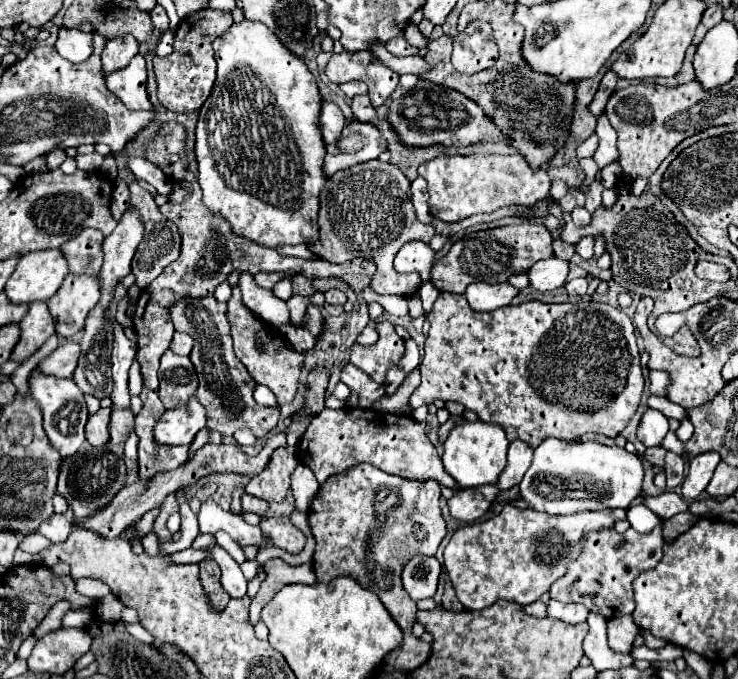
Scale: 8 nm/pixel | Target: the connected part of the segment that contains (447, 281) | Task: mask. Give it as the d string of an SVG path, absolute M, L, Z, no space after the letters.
M523 221L521 225L507 225L507 227L469 233L457 243L453 243L447 255L435 261L431 269L431 283L439 291L449 291L449 293L463 293L467 285L475 281L503 283L507 281L509 275L527 273L533 267L533 263L553 257L551 243L553 239L547 227L535 221Z

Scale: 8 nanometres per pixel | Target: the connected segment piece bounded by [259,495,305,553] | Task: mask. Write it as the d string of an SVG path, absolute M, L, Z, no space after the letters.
M291 495L283 503L270 503L267 517L261 519L259 527L265 539L289 553L299 553L305 545L305 535L291 523L289 515L293 511Z

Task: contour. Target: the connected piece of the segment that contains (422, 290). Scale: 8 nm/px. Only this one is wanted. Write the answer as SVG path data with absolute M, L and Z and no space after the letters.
M423 283L423 285L419 287L419 297L423 299L423 315L429 313L429 309L431 309L431 305L433 305L433 301L437 299L437 295L439 295L439 291L437 291L431 283Z

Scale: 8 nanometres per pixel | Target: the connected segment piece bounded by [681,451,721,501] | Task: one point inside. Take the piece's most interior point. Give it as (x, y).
(701, 469)

